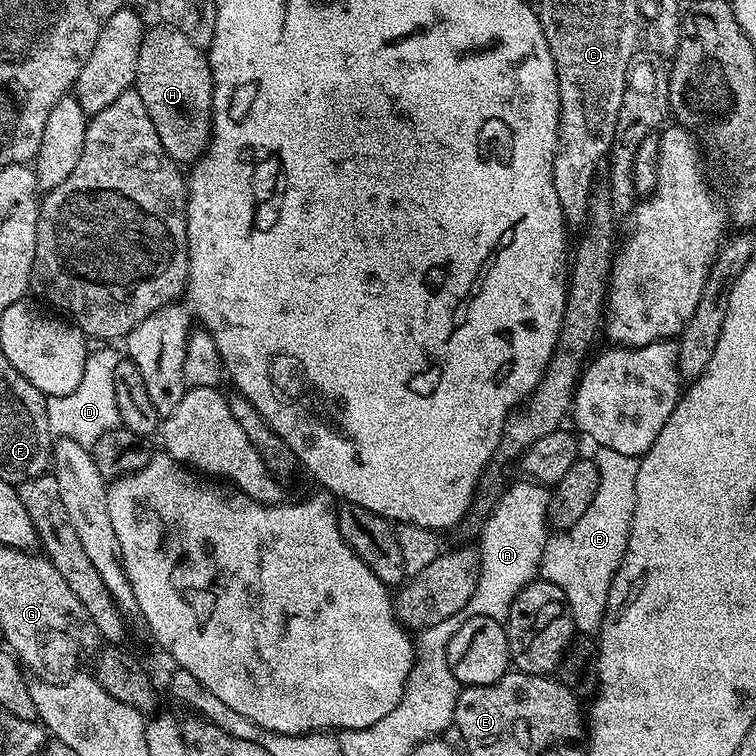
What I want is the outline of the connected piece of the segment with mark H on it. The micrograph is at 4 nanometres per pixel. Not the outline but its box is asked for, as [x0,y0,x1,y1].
[134,27,212,166]

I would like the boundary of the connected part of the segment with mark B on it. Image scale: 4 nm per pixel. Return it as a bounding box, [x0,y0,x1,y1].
[539,449,640,635]

